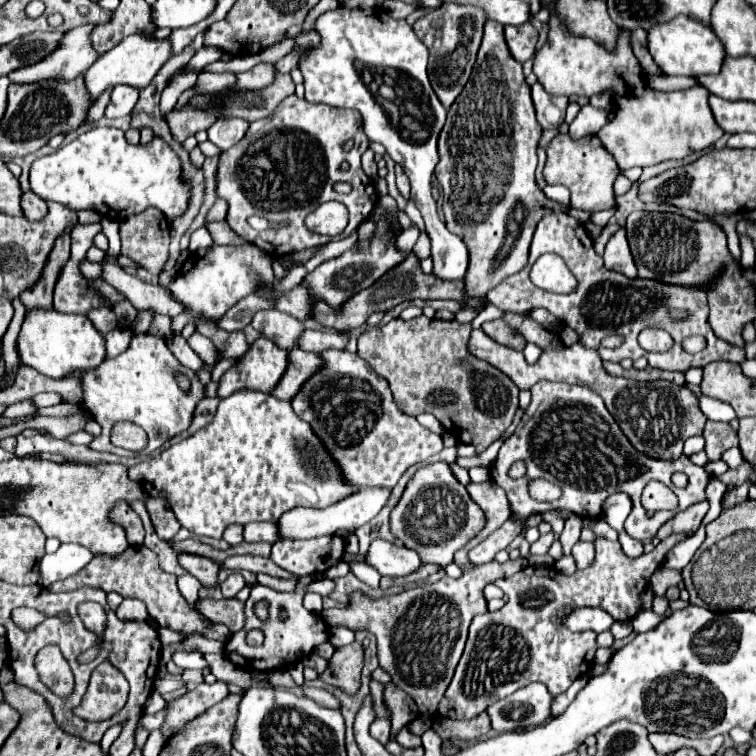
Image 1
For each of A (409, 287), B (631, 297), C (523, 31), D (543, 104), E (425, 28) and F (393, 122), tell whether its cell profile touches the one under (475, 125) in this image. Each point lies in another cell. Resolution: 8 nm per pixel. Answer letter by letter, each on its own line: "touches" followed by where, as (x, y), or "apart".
A: touches (463, 291)
B: touches (513, 274)
C: touches (509, 48)
D: touches (535, 108)
E: touches (473, 66)
F: touches (463, 243)

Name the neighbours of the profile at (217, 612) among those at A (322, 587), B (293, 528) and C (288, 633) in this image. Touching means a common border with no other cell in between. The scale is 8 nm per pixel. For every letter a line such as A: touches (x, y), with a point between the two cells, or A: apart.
A: apart
B: apart
C: touches (245, 620)

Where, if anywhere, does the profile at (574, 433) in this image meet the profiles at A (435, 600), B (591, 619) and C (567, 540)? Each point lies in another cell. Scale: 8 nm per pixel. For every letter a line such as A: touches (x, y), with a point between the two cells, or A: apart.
A: touches (505, 493)
B: apart
C: touches (577, 514)

